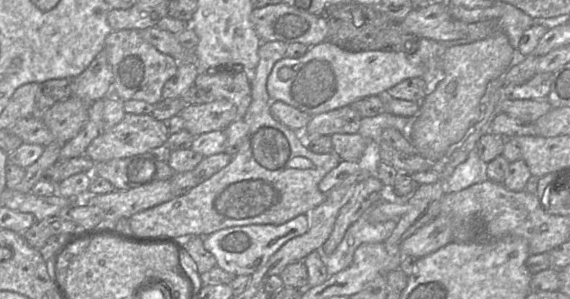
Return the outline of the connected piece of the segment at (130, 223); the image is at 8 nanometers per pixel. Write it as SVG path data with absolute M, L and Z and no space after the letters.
M282 41L262 42L258 49L259 62L250 74L252 101L243 119L249 130L231 162L186 194L136 213L127 219L120 219L117 223L119 226L126 226L125 232L143 237L175 236L183 239L190 236L207 237L219 230L235 226L281 225L298 215L305 215L324 202L326 194L319 190L319 183L343 160L334 152L329 154L311 152L301 132L295 132L283 125L273 117L270 110L272 100L267 91L267 80L275 63L286 57L287 46L288 44Z

